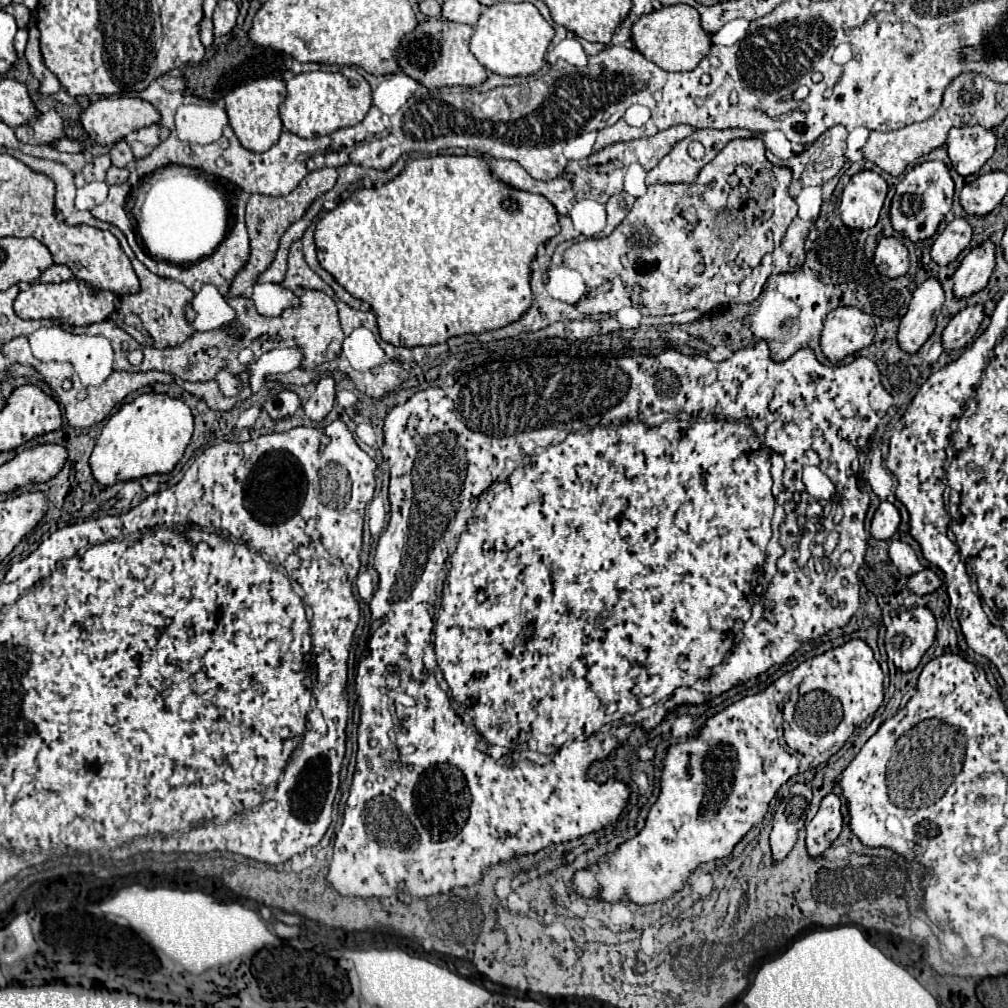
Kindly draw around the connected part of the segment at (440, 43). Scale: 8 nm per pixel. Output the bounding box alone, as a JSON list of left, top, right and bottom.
[395,19,487,89]

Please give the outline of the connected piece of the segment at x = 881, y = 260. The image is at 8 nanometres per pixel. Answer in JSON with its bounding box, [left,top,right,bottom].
[873,237,909,277]

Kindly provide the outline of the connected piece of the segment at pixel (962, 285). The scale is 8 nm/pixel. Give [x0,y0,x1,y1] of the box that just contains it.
[953,239,995,297]

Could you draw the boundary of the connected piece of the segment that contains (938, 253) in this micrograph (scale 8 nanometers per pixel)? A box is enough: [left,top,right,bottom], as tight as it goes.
[931,217,973,265]

